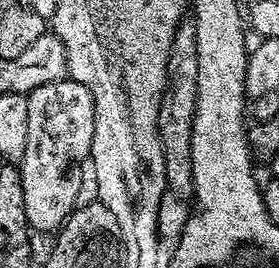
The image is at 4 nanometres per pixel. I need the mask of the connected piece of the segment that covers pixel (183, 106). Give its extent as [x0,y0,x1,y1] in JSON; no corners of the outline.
[157,20,199,200]

